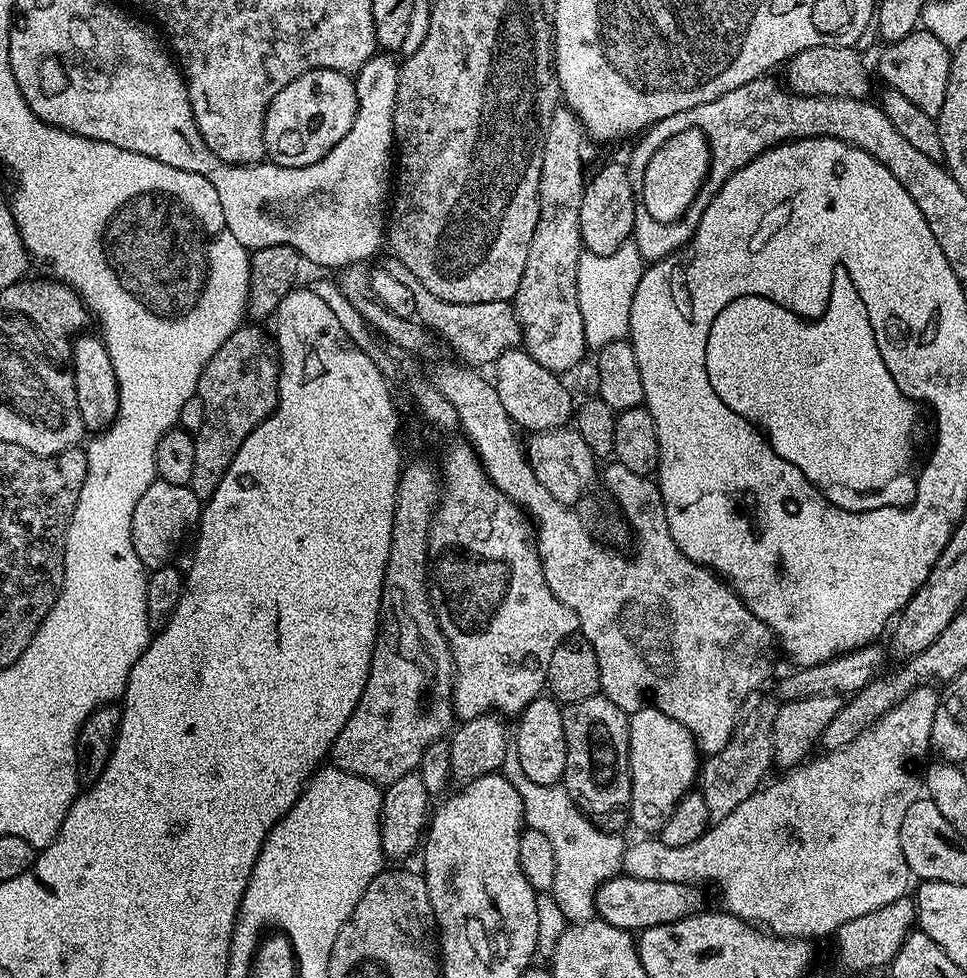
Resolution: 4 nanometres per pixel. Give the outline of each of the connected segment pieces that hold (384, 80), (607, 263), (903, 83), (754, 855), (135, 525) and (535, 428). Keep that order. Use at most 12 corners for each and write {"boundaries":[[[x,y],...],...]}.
{"boundaries":[[[355,73],[356,121],[318,162],[218,187],[244,248],[364,264],[386,240],[400,77]],[[634,242],[581,251],[578,306],[589,349],[628,336],[646,261]],[[917,30],[880,56],[887,87],[939,117],[950,50]],[[940,698],[715,821],[723,907],[785,938],[904,896]],[[158,478],[130,522],[145,569],[173,563],[199,525],[189,485]],[[528,352],[496,360],[498,402],[539,434],[573,419],[561,377]]]}

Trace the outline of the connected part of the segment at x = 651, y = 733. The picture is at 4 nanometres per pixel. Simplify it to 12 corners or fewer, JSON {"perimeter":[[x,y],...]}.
{"perimeter":[[628,716],[631,827],[656,834],[702,760],[682,722]]}

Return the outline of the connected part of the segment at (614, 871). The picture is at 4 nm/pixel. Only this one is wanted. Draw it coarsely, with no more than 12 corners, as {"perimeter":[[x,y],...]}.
{"perimeter":[[509,746],[502,774],[554,850],[557,903],[591,909],[626,840],[595,828],[560,784],[538,786]]}

